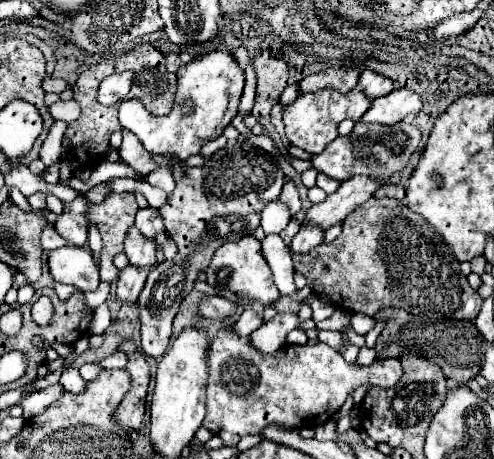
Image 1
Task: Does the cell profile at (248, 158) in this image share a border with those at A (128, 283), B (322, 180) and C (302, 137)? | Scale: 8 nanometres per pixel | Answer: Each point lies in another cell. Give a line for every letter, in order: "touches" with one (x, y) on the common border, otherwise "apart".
A: touches (145, 283)
B: apart
C: apart

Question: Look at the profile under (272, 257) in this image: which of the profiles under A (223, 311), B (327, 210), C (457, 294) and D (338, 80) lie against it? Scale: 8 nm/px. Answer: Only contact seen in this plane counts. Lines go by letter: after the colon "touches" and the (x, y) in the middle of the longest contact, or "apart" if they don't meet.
A: apart
B: apart
C: touches (292, 262)
D: apart

